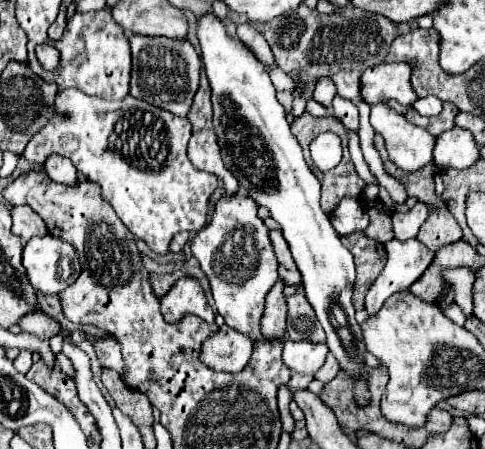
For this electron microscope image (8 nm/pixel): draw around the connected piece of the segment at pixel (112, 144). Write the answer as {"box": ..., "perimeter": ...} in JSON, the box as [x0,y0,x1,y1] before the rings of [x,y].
{"box":[25,88,217,256],"perimeter":[[[69,88],[59,90],[55,98],[55,116],[41,128],[25,148],[25,156],[31,164],[43,166],[49,154],[61,154],[73,160],[75,168],[87,178],[97,182],[103,188],[103,198],[111,202],[117,216],[125,226],[159,256],[169,252],[169,242],[173,234],[181,230],[199,232],[207,224],[207,206],[209,196],[217,188],[217,176],[193,168],[187,158],[187,142],[191,138],[191,124],[187,118],[173,116],[165,110],[159,110],[143,100],[125,96],[119,102],[109,102],[83,94],[81,90]]]}

